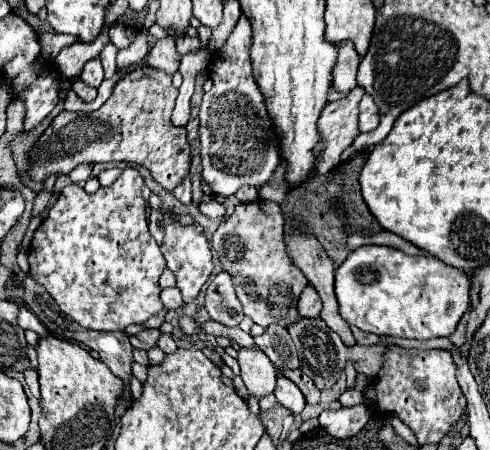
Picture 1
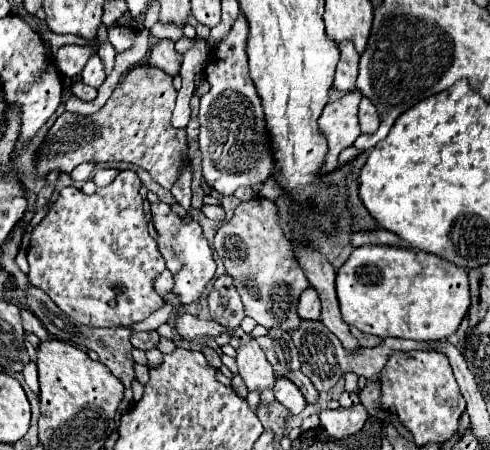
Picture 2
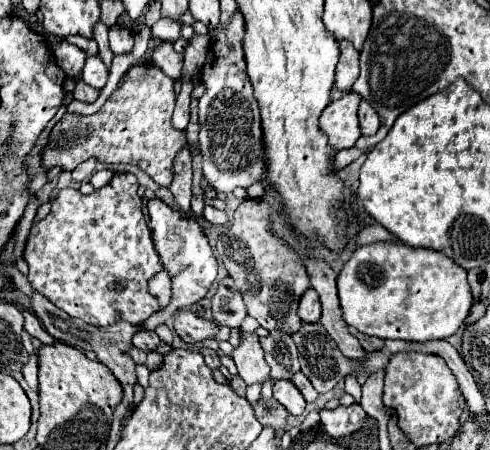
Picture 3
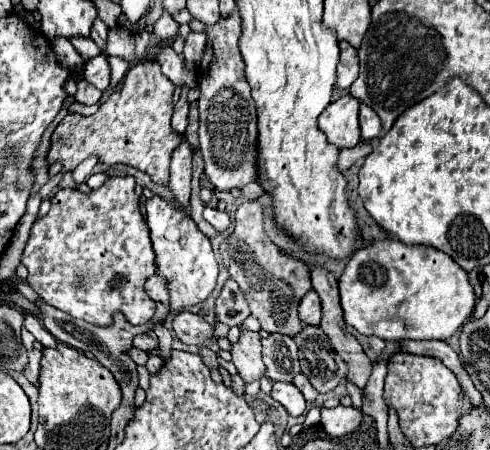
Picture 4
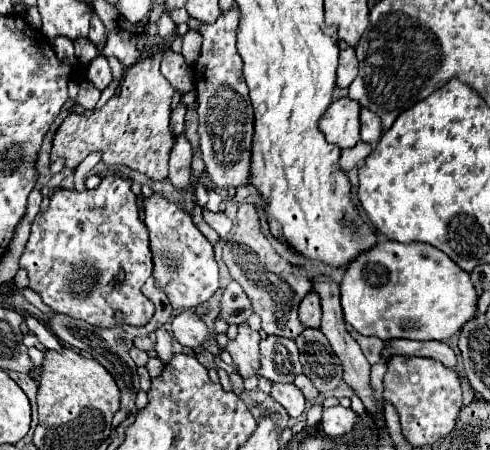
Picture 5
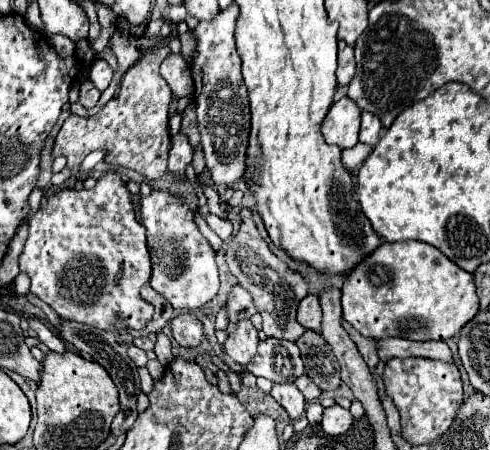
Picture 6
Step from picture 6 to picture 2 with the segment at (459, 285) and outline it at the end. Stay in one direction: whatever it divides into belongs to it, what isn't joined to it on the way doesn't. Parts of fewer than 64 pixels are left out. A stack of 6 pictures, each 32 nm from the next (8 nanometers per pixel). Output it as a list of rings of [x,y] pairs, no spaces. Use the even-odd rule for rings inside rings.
[[[360,246],[336,272],[336,294],[342,318],[360,332],[380,338],[412,338],[412,340],[442,340],[456,332],[460,320],[470,308],[470,288],[466,270],[444,262],[444,258],[428,252],[410,252],[396,246]]]

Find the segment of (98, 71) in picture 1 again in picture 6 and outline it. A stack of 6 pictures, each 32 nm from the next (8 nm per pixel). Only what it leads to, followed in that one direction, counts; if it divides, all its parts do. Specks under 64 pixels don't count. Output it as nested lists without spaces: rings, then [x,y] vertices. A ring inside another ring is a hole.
[[[96,58],[94,62],[92,62],[92,66],[90,66],[90,72],[88,72],[88,78],[90,78],[90,82],[102,92],[102,90],[106,90],[108,88],[108,84],[110,84],[110,80],[112,80],[112,68],[108,66],[108,62],[104,60],[104,58]]]

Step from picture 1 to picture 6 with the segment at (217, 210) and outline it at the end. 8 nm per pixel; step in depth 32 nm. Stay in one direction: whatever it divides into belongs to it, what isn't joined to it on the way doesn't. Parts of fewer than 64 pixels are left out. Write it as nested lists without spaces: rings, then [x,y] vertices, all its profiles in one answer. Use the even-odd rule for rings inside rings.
[[[206,214],[204,218],[206,218],[208,226],[210,226],[222,240],[228,240],[228,238],[230,238],[230,234],[232,234],[232,222],[230,222],[228,218],[220,218],[220,216],[216,216],[216,214]]]

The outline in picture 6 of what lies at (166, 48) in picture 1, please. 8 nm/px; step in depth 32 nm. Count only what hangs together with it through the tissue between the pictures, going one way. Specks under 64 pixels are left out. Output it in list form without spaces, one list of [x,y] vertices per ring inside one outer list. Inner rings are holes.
[[[170,54],[160,66],[160,74],[170,84],[176,98],[182,98],[194,92],[190,64],[182,58],[182,54]]]

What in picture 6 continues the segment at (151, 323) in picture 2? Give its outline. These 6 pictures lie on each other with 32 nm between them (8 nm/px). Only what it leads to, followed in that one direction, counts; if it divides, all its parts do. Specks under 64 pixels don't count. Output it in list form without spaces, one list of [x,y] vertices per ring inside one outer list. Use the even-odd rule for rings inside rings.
[[[152,190],[150,196],[140,200],[142,224],[148,232],[148,250],[152,256],[150,284],[178,310],[194,310],[210,302],[218,288],[218,266],[210,242],[200,234],[194,224],[194,214],[188,204],[168,192]]]

